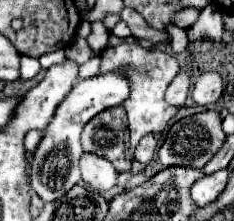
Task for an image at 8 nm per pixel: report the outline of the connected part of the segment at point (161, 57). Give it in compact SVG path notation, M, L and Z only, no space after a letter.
M119 44L107 48L101 54L99 72L107 74L107 72L115 72L115 70L123 70L127 74L127 80L131 86L131 94L121 106L125 108L127 118L129 118L127 122L129 122L129 134L131 134L131 160L135 160L133 152L135 152L135 146L139 144L139 140L151 132L163 132L167 122L177 114L177 110L173 106L163 102L163 94L179 73L180 68L177 60L164 51L145 50L137 44Z

